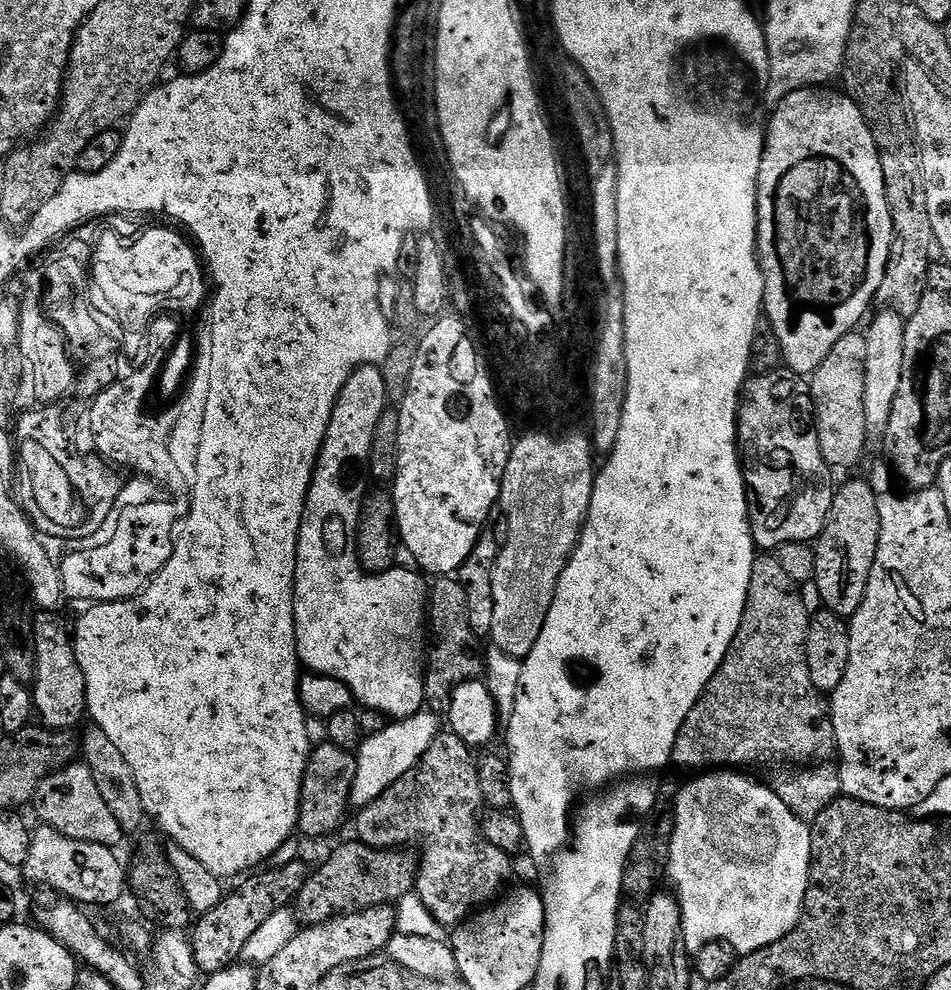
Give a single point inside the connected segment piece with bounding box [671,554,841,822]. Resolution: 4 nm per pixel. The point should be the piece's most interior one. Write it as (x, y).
(761, 713)

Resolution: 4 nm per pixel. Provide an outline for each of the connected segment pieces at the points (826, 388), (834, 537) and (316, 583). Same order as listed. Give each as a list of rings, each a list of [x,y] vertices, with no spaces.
[[[859,331],[847,332],[834,350],[826,354],[822,366],[811,373],[812,405],[816,408],[816,433],[822,450],[822,458],[833,470],[852,468],[864,456],[864,439],[870,436],[864,423],[864,367],[866,366],[866,339]]]
[[[852,480],[835,489],[830,506],[830,514],[826,518],[826,526],[814,541],[816,550],[816,575],[818,594],[822,594],[822,602],[827,611],[835,616],[850,618],[862,606],[862,598],[866,594],[866,586],[870,582],[870,570],[874,566],[874,558],[878,554],[878,538],[880,537],[880,519],[878,518],[878,492],[864,480]]]
[[[367,364],[342,386],[326,430],[326,438],[316,459],[316,469],[300,523],[296,547],[296,585],[294,586],[294,622],[296,655],[309,673],[333,676],[350,686],[353,697],[364,708],[383,712],[393,721],[405,720],[425,707],[424,670],[426,667],[426,613],[429,585],[419,571],[395,567],[388,572],[365,572],[356,553],[356,531],[360,509],[366,499],[364,479],[369,479],[368,459],[374,446],[378,418],[389,407],[382,370]]]

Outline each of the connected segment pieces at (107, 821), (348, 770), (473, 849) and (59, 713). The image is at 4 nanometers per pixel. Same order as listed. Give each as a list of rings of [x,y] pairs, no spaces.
[[[83,762],[66,764],[42,780],[34,797],[35,808],[40,815],[40,824],[58,830],[58,834],[66,834],[66,838],[74,838],[78,842],[98,842],[98,846],[110,849],[115,849],[116,844],[126,839],[125,831],[106,806],[93,775]]]
[[[327,742],[317,743],[308,754],[308,765],[300,791],[299,835],[332,836],[344,824],[352,803],[352,787],[356,773],[355,755]]]
[[[444,730],[434,738],[434,742],[430,742],[430,750],[426,750],[426,754],[422,754],[418,763],[406,770],[406,774],[402,774],[402,778],[398,778],[398,782],[394,782],[394,786],[386,790],[386,794],[374,798],[374,802],[355,813],[355,839],[371,848],[404,850],[409,846],[415,846],[420,855],[416,869],[415,895],[420,897],[426,910],[434,914],[439,924],[452,930],[463,924],[477,910],[495,901],[501,895],[500,887],[507,880],[513,879],[512,857],[498,850],[498,846],[486,842],[484,833],[480,831],[480,808],[484,807],[482,789],[478,787],[476,756],[473,749],[451,730]]]
[[[40,610],[32,618],[32,640],[36,649],[36,679],[31,685],[35,715],[43,727],[72,730],[88,710],[86,678],[78,666],[73,633],[52,610]]]

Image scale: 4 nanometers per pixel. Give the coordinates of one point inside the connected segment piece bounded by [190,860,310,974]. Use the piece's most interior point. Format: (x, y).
(218, 942)

